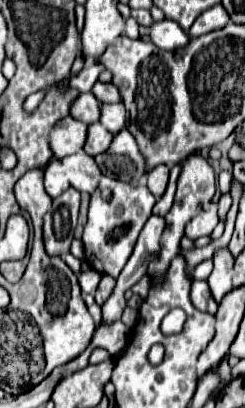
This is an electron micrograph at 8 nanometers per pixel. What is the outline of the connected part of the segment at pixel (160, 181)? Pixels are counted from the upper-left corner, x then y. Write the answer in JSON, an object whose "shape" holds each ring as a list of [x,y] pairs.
{"shape":[[[158,165],[154,167],[150,173],[148,173],[148,189],[152,191],[152,195],[156,199],[160,199],[166,191],[166,185],[168,185],[168,173],[170,169],[166,165]]]}

